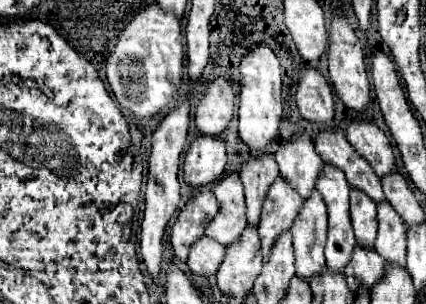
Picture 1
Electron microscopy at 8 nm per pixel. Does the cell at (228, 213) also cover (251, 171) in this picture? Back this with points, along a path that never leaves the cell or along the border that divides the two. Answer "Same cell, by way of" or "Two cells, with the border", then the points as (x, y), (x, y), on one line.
Two cells, with the border (239, 173), (245, 191), (248, 225)

